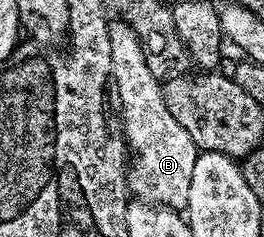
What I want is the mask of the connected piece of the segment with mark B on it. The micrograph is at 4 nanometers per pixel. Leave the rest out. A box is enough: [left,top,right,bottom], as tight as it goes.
[110,19,201,211]

